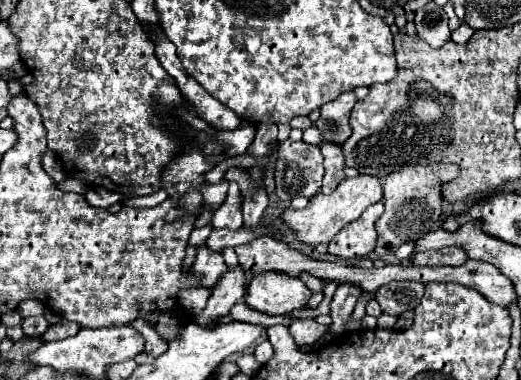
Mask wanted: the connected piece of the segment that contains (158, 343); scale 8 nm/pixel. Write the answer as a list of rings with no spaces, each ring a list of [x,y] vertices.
[[[139,317],[137,321],[131,321],[129,325],[135,327],[143,335],[143,339],[145,339],[145,353],[149,353],[153,357],[159,357],[159,355],[163,355],[167,351],[167,339],[163,335],[159,335],[145,319]]]

